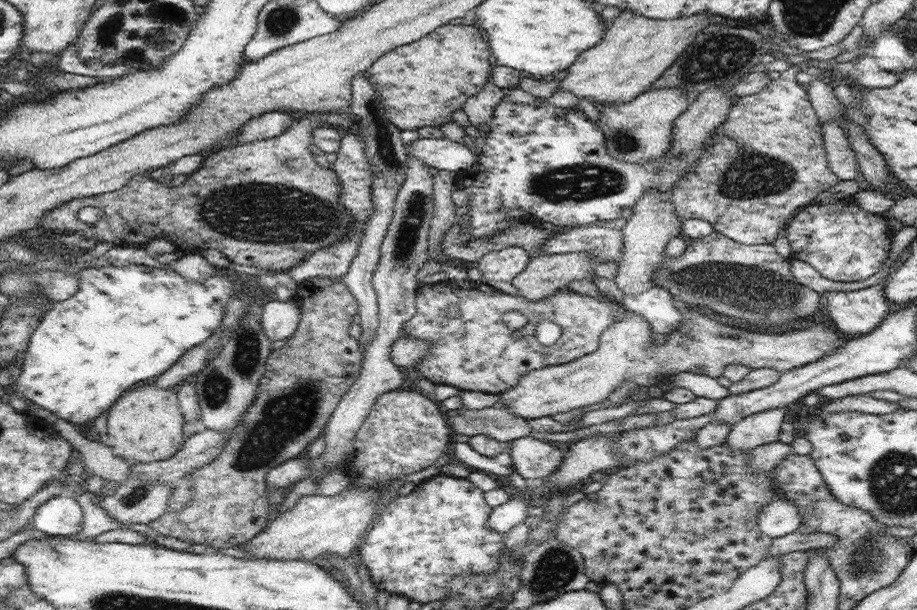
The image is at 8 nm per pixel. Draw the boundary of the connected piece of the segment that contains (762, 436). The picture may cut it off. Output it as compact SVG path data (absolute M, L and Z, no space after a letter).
M786 408L763 410L735 422L726 442L733 449L752 450L769 442L778 442Z

